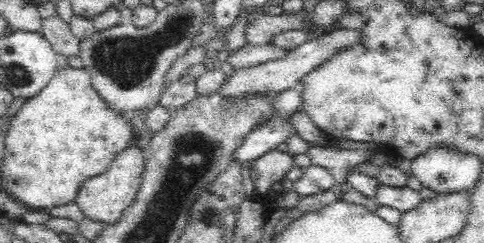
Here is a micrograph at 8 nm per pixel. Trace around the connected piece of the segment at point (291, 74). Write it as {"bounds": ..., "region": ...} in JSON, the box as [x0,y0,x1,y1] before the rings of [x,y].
{"bounds":[222,30,363,99],"region":[[[338,30],[333,31],[319,38],[313,38],[301,46],[297,46],[293,51],[289,51],[283,58],[266,61],[260,65],[250,66],[235,71],[230,80],[223,85],[222,94],[227,99],[239,99],[245,94],[275,94],[275,92],[283,92],[291,87],[298,87],[302,76],[309,74],[311,70],[316,69],[322,62],[331,58],[335,54],[339,54],[341,50],[353,46],[353,44],[361,44],[363,42],[363,30]]]}

